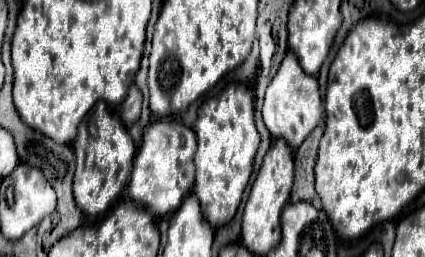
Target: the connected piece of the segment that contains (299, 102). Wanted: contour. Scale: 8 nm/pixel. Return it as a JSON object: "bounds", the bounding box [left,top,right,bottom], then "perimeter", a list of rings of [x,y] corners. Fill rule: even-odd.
{"bounds":[262,50,324,148],"perimeter":[[[288,50],[276,76],[272,78],[266,90],[266,98],[262,106],[262,118],[266,128],[274,138],[284,138],[292,148],[298,148],[302,140],[316,128],[322,114],[324,114],[324,104],[320,100],[316,78],[306,74],[298,64],[298,56],[294,56],[294,52]]]}

